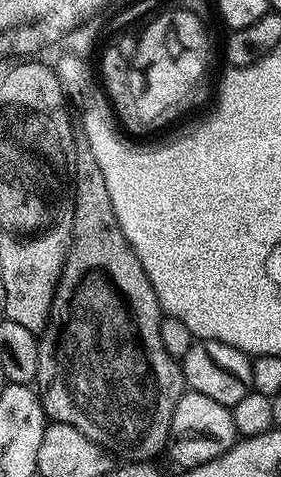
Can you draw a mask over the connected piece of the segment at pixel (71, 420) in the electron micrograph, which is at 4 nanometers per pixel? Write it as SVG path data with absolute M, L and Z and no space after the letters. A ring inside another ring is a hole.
M81 129L75 130L74 141L74 228L70 238L70 251L66 254L66 264L62 270L62 281L54 291L52 301L52 313L46 323L45 331L41 332L38 340L38 378L36 390L42 398L42 407L47 416L53 422L72 425L72 429L80 429L84 437L92 437L105 451L122 461L149 460L154 461L157 455L167 450L170 441L170 426L172 425L172 413L176 409L176 401L181 397L184 390L182 368L179 360L170 356L168 349L164 349L164 341L160 341L160 324L164 318L161 305L158 304L156 293L140 265L130 243L124 237L120 225L116 221L116 209L112 209L112 197L108 197L108 185L104 185L104 173L93 156L92 145Z

